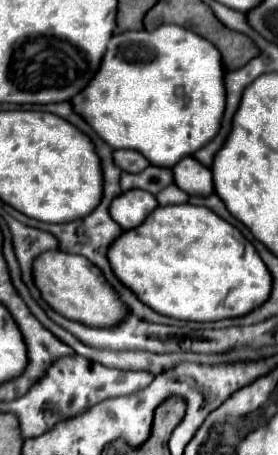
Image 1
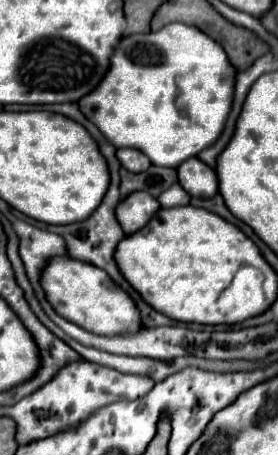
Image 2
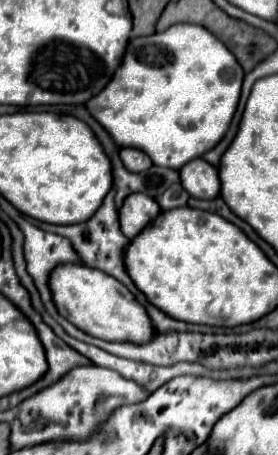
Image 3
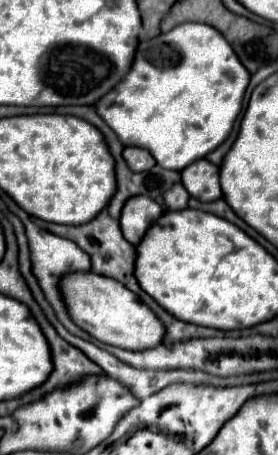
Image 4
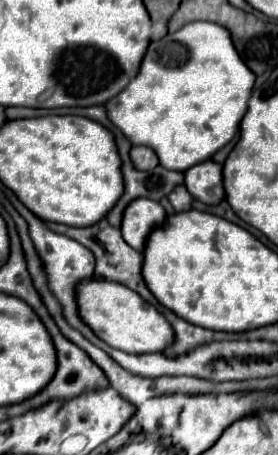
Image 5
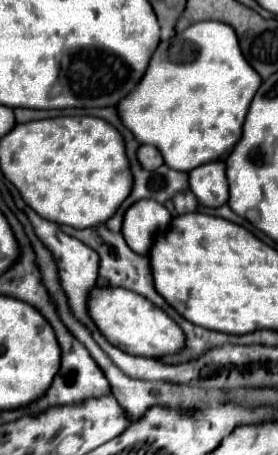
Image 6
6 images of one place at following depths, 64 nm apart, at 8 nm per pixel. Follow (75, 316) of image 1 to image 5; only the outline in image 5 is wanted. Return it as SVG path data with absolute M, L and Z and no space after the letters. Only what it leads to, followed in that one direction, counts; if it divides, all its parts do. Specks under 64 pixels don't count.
M84 280L78 286L78 310L86 324L90 324L90 328L96 332L96 336L100 336L100 340L130 354L164 352L174 340L172 326L168 320L164 320L164 316L160 316L160 312L156 312L156 308L152 308L152 304L140 300L140 296L136 296L136 292L130 288L108 284L108 280Z

